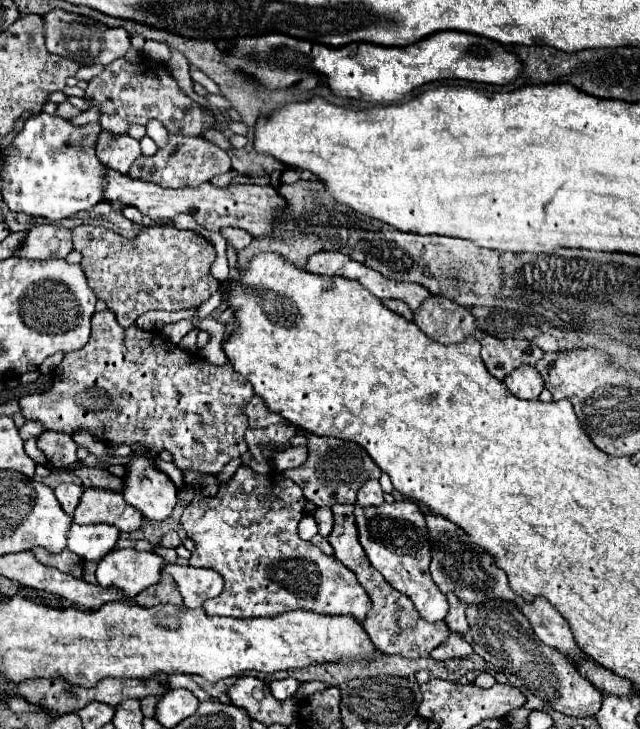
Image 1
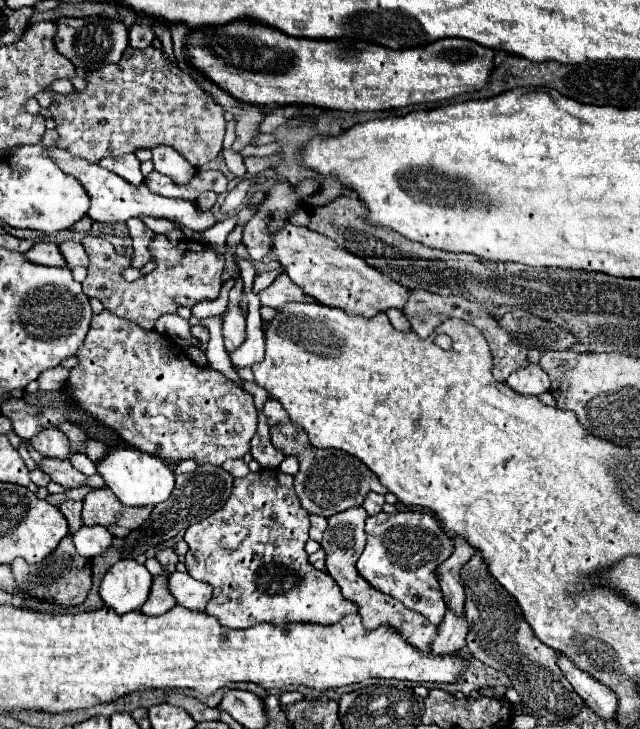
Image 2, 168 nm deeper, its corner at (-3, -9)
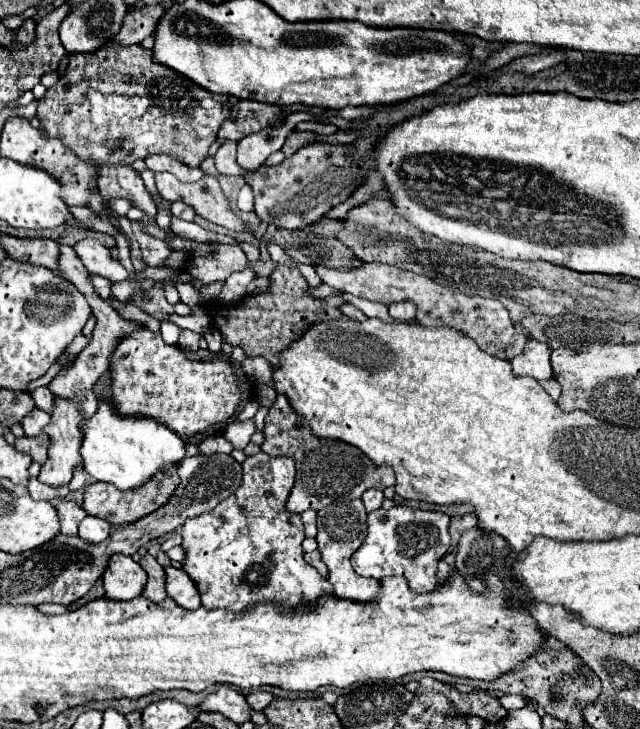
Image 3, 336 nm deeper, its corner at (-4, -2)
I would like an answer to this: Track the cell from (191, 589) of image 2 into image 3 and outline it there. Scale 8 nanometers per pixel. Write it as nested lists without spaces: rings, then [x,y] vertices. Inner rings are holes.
[[[166,567],[164,575],[166,575],[166,593],[170,599],[174,599],[184,609],[198,609],[200,607],[198,589],[192,583],[192,579],[186,573],[182,573],[182,569]]]

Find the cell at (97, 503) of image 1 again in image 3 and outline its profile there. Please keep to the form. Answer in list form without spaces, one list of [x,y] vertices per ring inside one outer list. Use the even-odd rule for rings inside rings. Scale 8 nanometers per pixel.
[[[170,465],[166,469],[160,469],[146,485],[140,485],[138,489],[130,489],[130,491],[120,491],[116,485],[110,485],[110,483],[92,483],[84,489],[82,507],[88,515],[106,519],[112,525],[128,525],[150,515],[150,511],[156,511],[162,505],[166,505],[166,501],[172,497],[174,489],[178,487],[178,481],[180,477],[176,473],[176,465]]]

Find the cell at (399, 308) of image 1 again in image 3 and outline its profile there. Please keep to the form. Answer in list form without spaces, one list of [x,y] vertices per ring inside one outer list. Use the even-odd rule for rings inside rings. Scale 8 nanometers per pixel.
[[[402,301],[402,303],[392,303],[390,305],[390,315],[400,321],[414,321],[416,317],[416,305],[412,301]]]

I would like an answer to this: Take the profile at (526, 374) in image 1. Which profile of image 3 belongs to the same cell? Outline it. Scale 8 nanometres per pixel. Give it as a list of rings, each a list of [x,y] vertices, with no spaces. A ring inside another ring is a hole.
[[[528,339],[524,351],[514,357],[512,363],[512,371],[516,375],[530,375],[538,381],[542,379],[552,379],[552,367],[550,367],[550,347],[546,343]]]

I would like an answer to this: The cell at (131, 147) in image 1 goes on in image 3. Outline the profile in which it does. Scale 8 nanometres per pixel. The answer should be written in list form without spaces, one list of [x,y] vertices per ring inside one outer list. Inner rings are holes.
[[[128,165],[102,167],[98,178],[98,188],[104,199],[126,199],[136,209],[142,209],[150,217],[156,217],[156,203],[152,201],[140,175],[132,167]]]

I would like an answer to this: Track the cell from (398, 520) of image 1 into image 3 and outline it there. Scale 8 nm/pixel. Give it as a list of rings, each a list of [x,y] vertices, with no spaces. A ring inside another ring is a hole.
[[[396,505],[390,511],[376,509],[368,513],[368,535],[360,549],[354,551],[350,563],[364,575],[384,579],[400,575],[410,583],[414,593],[430,593],[436,585],[436,563],[450,547],[448,535],[450,517],[440,511],[424,511],[406,505]]]

